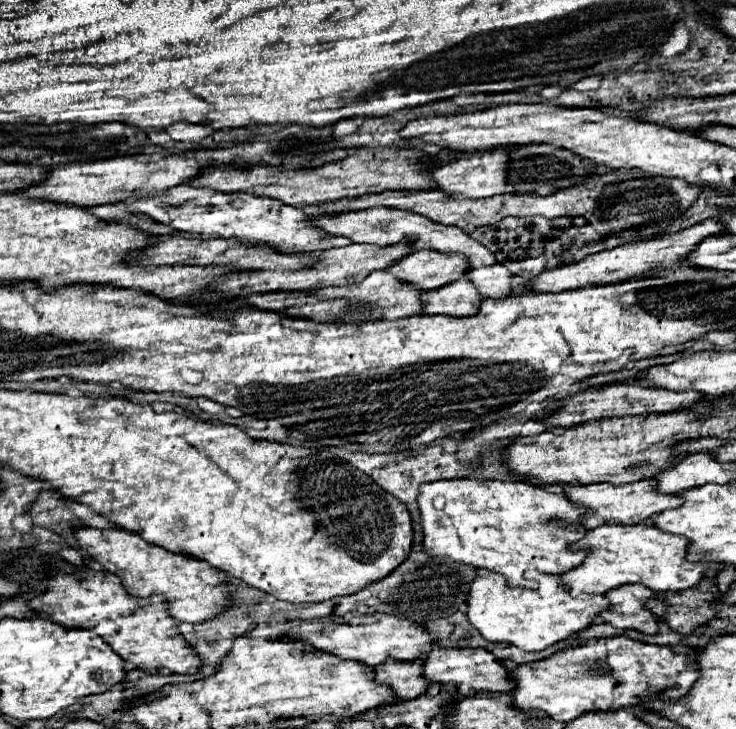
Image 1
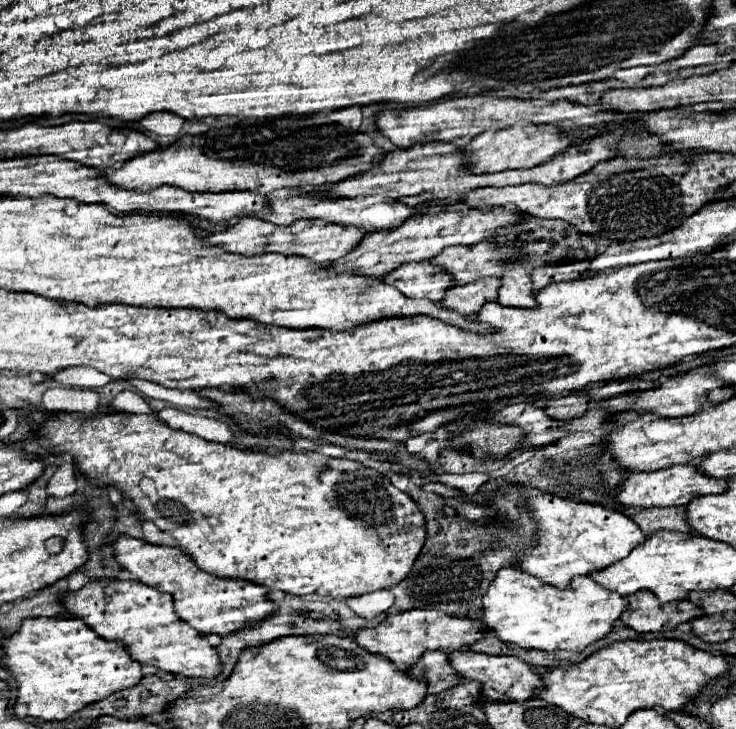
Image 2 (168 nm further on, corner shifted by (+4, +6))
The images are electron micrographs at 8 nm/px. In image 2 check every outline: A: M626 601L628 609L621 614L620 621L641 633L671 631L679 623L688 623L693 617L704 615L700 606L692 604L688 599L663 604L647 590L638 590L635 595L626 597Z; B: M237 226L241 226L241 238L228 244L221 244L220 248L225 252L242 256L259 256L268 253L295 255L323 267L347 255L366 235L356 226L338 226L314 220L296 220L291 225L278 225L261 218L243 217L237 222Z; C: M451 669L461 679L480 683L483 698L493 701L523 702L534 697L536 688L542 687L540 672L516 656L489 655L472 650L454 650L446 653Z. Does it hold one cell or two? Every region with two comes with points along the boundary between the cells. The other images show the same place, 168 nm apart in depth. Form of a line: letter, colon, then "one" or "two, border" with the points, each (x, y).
A: one
B: one
C: one

